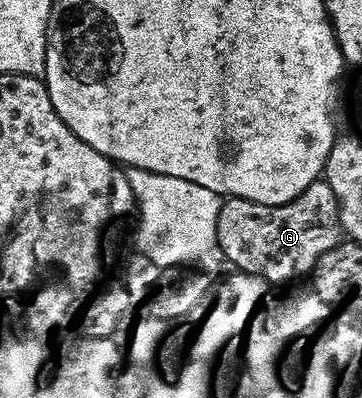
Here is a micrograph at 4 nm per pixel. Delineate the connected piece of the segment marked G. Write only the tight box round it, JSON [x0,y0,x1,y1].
[217,180,343,284]

